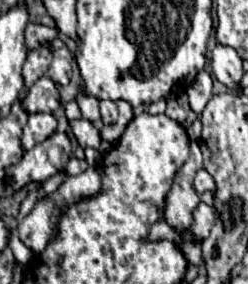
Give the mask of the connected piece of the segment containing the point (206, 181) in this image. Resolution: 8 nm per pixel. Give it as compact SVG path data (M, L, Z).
M199 170L197 176L195 176L195 190L201 194L201 192L205 192L205 190L213 190L213 188L215 188L213 178L211 178L205 170Z

